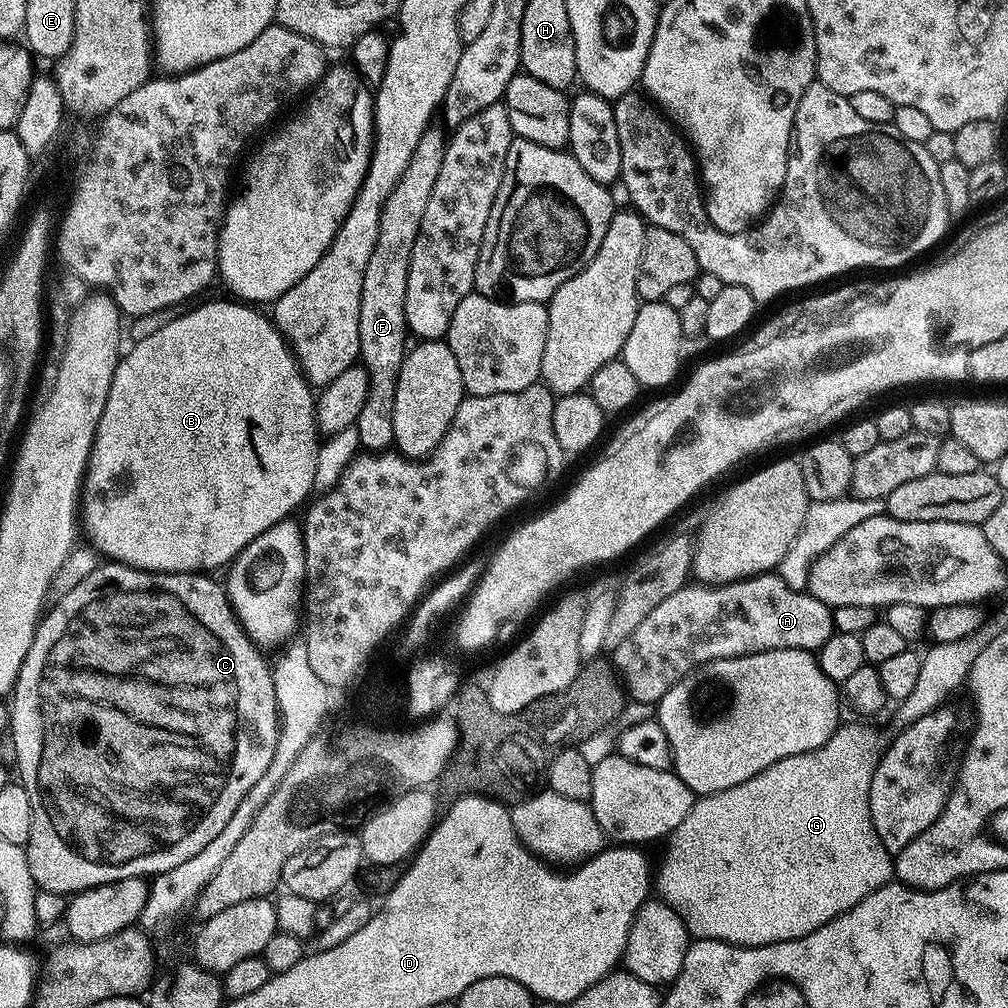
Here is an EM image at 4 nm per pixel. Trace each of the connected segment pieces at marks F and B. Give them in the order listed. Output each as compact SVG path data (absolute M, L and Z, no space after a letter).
M430 126L424 131L418 142L418 150L414 150L414 158L410 158L410 166L406 166L402 178L394 190L390 190L390 198L386 198L382 206L378 242L374 246L374 254L370 254L370 262L366 262L366 274L362 278L358 342L360 360L370 378L370 390L354 427L358 432L360 448L372 454L383 452L393 445L394 390L410 340L406 322L406 282L410 274L410 254L414 250L414 238L418 238L418 230L422 226L422 214L426 214L426 202L430 202L430 194L434 194L438 170L442 170L446 145L445 129L436 127Z
M227 298L228 300L208 300L205 304L200 304L197 308L192 308L189 312L184 312L181 316L176 316L173 320L165 322L161 328L153 330L149 336L144 336L132 349L125 351L120 357L120 361L116 364L114 370L114 378L110 382L110 394L106 394L106 406L102 410L102 418L98 422L98 430L94 438L94 446L90 452L88 459L88 469L84 475L84 490L82 493L82 532L89 536L91 547L95 548L101 557L107 558L109 561L117 564L129 564L132 568L141 568L147 572L198 572L201 574L211 573L211 568L223 569L236 559L239 552L251 542L254 538L258 538L258 534L262 534L266 530L270 530L270 526L274 526L278 522L289 519L293 515L292 511L303 505L305 501L313 495L314 492L314 470L318 461L318 450L321 446L322 436L316 426L316 396L314 395L313 385L308 383L304 371L300 369L300 364L296 360L296 355L292 353L292 349L288 346L288 341L284 339L280 329L267 315L264 316L259 307L253 306L247 302L241 302L235 298Z

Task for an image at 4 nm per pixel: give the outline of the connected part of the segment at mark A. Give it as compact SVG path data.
M772 572L761 576L751 576L749 580L735 580L729 584L701 584L689 582L674 590L670 598L658 602L630 638L623 640L611 653L611 660L624 686L624 691L633 701L657 705L660 699L688 672L693 672L711 660L738 658L770 650L806 650L819 653L822 646L834 635L836 627L832 621L832 609L823 604L812 593L791 589L784 584L782 577Z

